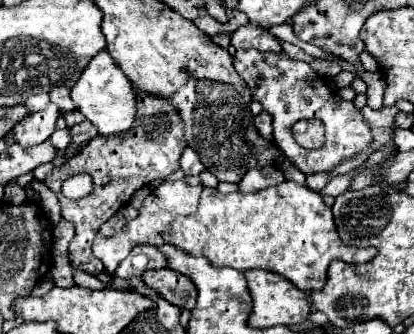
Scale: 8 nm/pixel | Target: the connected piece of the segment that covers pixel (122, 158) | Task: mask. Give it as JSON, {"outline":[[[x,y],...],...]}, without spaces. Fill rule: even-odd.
{"outline":[[[140,91],[136,121],[128,133],[110,135],[110,137],[96,135],[78,155],[74,155],[62,167],[54,167],[52,173],[46,175],[44,183],[56,193],[62,207],[62,217],[76,225],[76,235],[70,243],[70,265],[74,269],[86,271],[90,275],[98,275],[104,271],[100,261],[92,255],[92,241],[100,225],[108,221],[112,215],[116,215],[116,211],[124,207],[140,187],[152,183],[154,179],[164,179],[170,173],[174,173],[180,167],[180,155],[184,147],[186,147],[184,123],[178,111],[172,107],[172,103],[162,97]],[[78,173],[92,175],[94,191],[78,201],[72,201],[62,195],[60,187],[64,179]]]}

